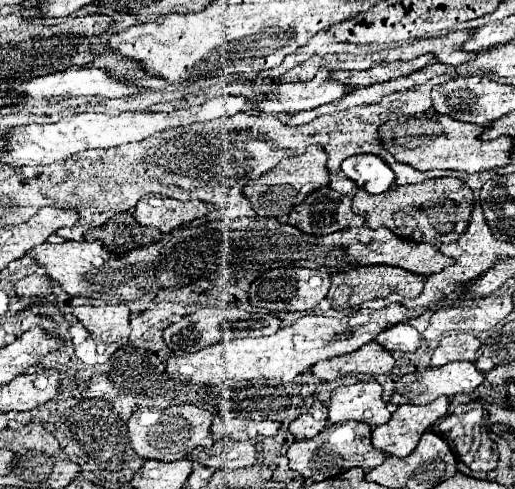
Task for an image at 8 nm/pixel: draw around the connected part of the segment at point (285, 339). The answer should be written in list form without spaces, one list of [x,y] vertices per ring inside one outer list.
[[[390,303],[380,311],[362,307],[340,319],[324,315],[306,315],[288,327],[282,327],[270,337],[220,341],[198,353],[170,357],[166,361],[166,373],[174,379],[180,379],[180,375],[226,375],[232,379],[274,379],[280,383],[288,383],[314,363],[352,353],[358,347],[374,341],[380,331],[386,331],[386,327],[418,317],[418,313],[426,313],[426,307],[408,309],[402,303]]]

